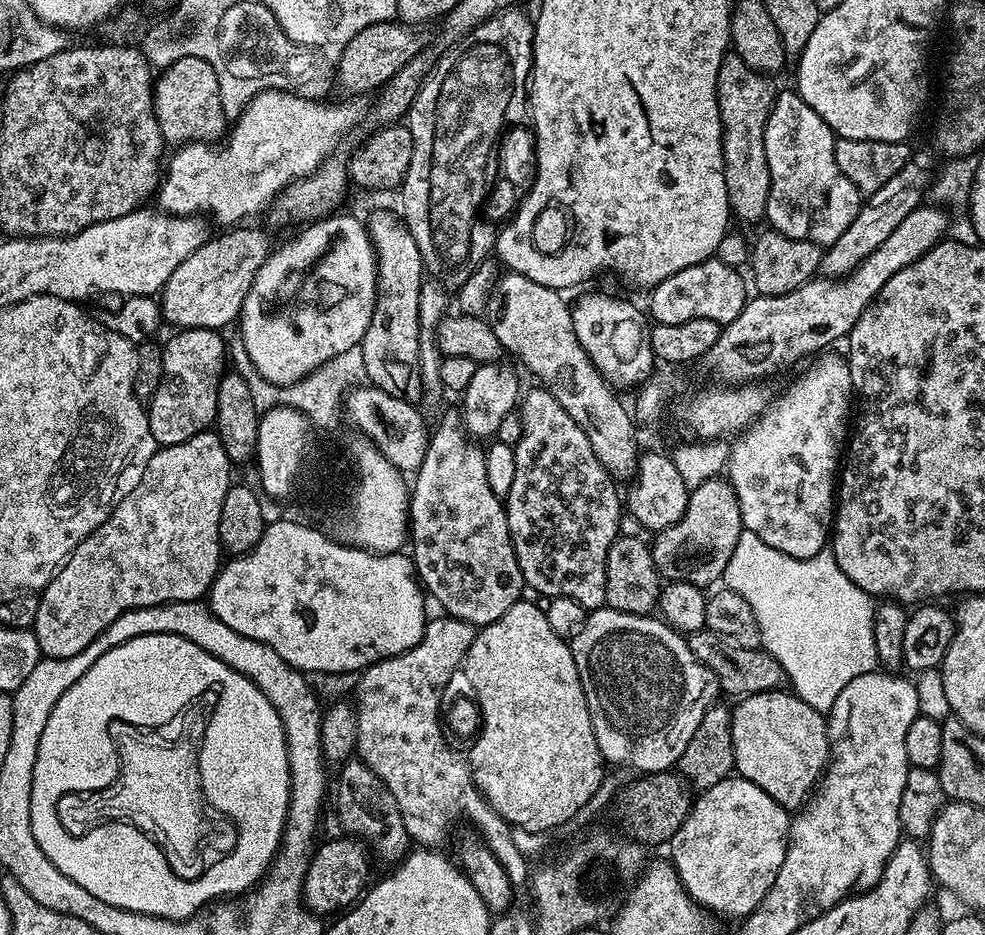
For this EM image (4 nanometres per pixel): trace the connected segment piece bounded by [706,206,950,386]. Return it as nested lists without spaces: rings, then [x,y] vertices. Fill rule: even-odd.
[[[921,206],[906,214],[894,234],[847,276],[813,278],[798,286],[798,290],[777,296],[753,295],[744,305],[742,314],[721,327],[718,342],[708,351],[706,364],[724,379],[721,381],[739,386],[763,381],[763,376],[772,376],[803,356],[812,358],[831,349],[828,347],[835,340],[843,341],[847,337],[854,322],[862,318],[866,306],[870,306],[882,286],[886,286],[898,270],[910,266],[910,262],[922,258],[926,250],[945,239],[949,228],[950,216],[943,207]]]

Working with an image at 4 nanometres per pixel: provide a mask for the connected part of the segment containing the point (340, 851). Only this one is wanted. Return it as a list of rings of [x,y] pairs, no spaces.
[[[347,834],[341,837],[341,840],[326,841],[321,848],[319,845],[313,851],[312,859],[308,861],[302,899],[304,907],[321,918],[331,917],[333,914],[340,914],[351,908],[360,899],[369,883],[369,849],[361,841]]]

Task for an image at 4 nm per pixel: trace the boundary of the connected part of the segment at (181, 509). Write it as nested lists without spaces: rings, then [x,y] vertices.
[[[212,430],[199,432],[194,434],[194,438],[190,438],[186,442],[169,444],[157,450],[150,458],[148,465],[144,467],[144,471],[140,473],[138,482],[136,482],[140,484],[134,485],[125,496],[123,493],[117,499],[111,514],[106,518],[106,522],[102,522],[102,526],[98,526],[98,530],[91,532],[69,554],[67,560],[60,565],[60,570],[56,573],[53,580],[39,593],[38,618],[34,625],[34,631],[38,638],[41,657],[70,658],[70,654],[78,654],[78,650],[84,649],[85,646],[90,646],[90,642],[94,642],[94,638],[98,638],[98,634],[102,634],[102,630],[106,630],[106,626],[110,626],[110,622],[114,622],[114,618],[118,618],[118,614],[122,614],[126,610],[169,604],[175,600],[200,600],[207,597],[208,589],[212,587],[212,583],[216,580],[216,573],[222,567],[222,559],[220,560],[222,549],[220,547],[220,535],[218,534],[218,522],[222,518],[222,502],[226,498],[228,489],[234,480],[232,471],[234,471],[234,465],[228,459],[220,437]]]

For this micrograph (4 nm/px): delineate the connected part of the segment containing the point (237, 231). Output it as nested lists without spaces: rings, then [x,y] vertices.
[[[232,226],[221,231],[221,236],[213,235],[170,274],[158,303],[163,319],[167,323],[169,320],[173,329],[224,330],[227,324],[239,321],[246,294],[250,294],[250,286],[270,251],[268,236],[262,229],[244,227],[248,226]]]

